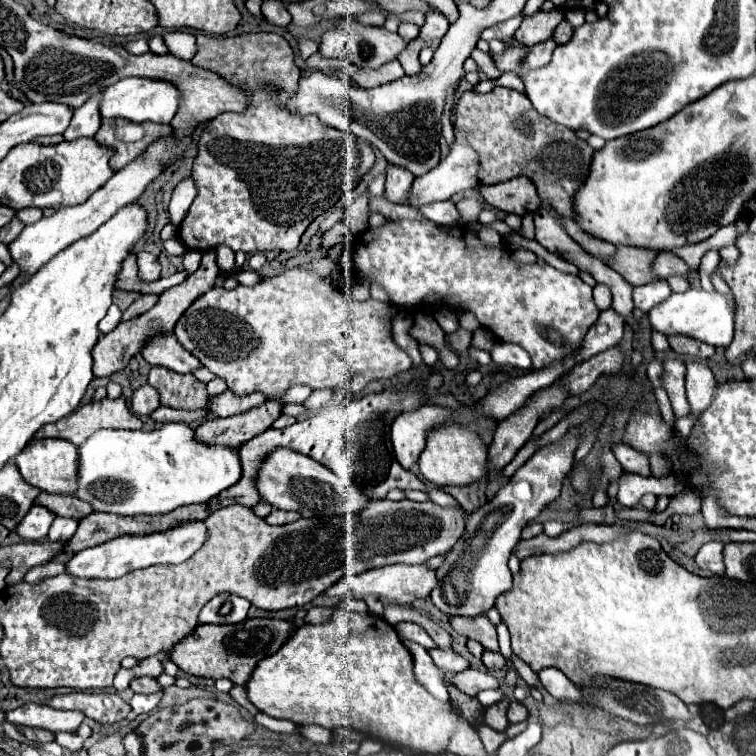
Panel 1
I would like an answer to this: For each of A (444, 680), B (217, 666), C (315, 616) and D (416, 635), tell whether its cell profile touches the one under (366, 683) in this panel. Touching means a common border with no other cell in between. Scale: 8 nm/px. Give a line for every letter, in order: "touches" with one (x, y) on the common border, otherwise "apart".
A: touches (416, 676)
B: touches (269, 655)
C: touches (320, 622)
D: touches (397, 632)

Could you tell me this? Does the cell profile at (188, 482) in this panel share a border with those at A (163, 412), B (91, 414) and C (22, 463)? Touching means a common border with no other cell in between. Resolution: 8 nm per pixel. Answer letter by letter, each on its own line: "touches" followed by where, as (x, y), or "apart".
A: touches (174, 421)
B: touches (108, 428)
C: touches (75, 471)

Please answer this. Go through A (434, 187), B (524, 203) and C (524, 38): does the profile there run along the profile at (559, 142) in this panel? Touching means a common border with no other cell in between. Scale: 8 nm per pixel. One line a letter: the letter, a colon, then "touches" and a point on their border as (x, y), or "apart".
A: touches (474, 149)
B: touches (515, 177)
C: apart

